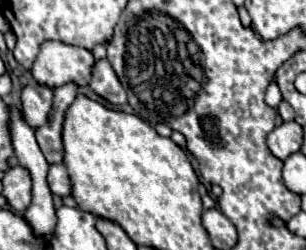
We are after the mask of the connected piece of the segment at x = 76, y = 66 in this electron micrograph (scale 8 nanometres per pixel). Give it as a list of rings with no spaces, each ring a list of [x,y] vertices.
[[[49,40],[41,44],[41,52],[33,64],[31,74],[47,88],[57,88],[67,82],[87,86],[93,64],[95,58],[89,50]]]

